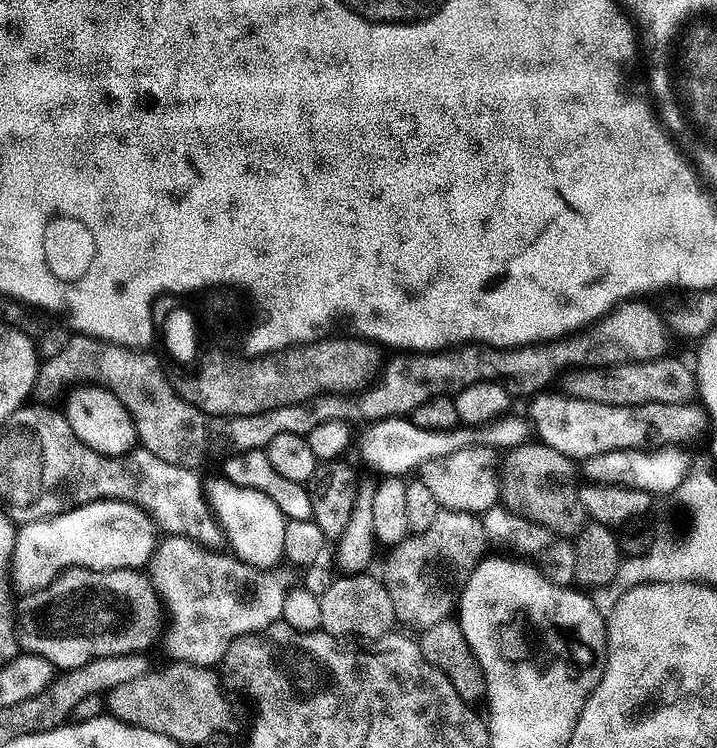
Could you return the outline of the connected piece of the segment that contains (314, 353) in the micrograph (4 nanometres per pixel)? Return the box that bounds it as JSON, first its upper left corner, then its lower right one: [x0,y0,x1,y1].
[174,334,382,416]

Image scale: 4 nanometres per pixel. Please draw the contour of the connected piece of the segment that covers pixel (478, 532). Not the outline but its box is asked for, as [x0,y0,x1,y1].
[382,510,486,630]

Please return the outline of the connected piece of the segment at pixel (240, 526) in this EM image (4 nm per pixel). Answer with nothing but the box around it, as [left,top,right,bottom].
[203,476,287,570]

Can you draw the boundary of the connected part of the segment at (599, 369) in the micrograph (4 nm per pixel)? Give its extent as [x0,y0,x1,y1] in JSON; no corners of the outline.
[563,354,696,406]

